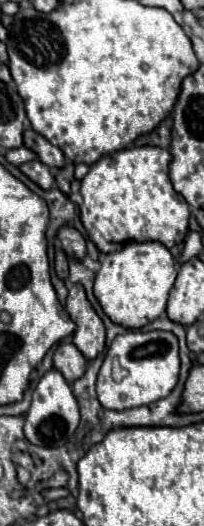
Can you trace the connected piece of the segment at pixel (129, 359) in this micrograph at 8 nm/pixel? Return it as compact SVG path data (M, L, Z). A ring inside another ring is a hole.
M160 330L126 332L122 336L116 336L104 358L96 382L98 400L108 410L128 410L128 408L152 404L160 398L166 398L172 392L172 388L178 382L178 370L180 370L178 340L172 332L160 332ZM114 358L118 358L120 366L128 370L128 376L122 382L114 382L110 376Z

